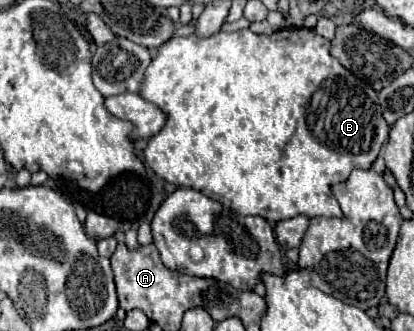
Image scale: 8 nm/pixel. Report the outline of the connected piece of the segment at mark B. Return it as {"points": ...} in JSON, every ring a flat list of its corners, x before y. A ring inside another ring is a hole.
{"points":[[245,28,245,30,237,30,237,32,217,32,207,38,197,38,197,36,171,38,169,42,165,42,159,48,157,56,149,64,149,68,145,72,145,82,143,82,143,88,139,94,145,100,161,106,161,110,165,110,169,116,163,130,159,134,155,134,153,138,149,138,149,144,145,148,145,160,157,176,161,176,163,180,167,180,171,184,199,190,205,196,209,196,211,200,217,200,223,206,229,206,231,210,235,210,239,214,261,216,269,222,279,222,285,218,293,218,297,214,305,214,309,218,313,218,313,216,341,218,343,212,341,212,339,202,333,196,331,188,339,182,345,182,353,168,363,168,363,170,371,168,391,130,391,126,385,122,385,118,381,114,381,106,377,102,377,92,369,84,365,84,363,80,353,76,347,68,343,68,337,62,337,58,333,58,329,54,329,40,325,40,323,36,315,34,309,28,283,28,273,34,255,34,249,28]]}

